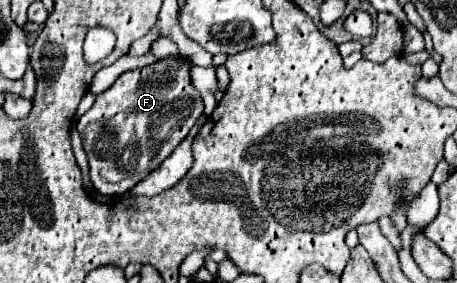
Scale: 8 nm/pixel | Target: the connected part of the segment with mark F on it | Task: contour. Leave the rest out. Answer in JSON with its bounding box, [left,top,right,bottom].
[76,55,204,195]

